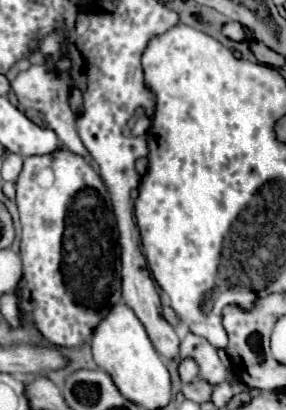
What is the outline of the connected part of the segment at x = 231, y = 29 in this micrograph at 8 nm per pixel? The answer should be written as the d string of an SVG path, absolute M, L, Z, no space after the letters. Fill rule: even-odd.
M226 22L226 24L222 26L222 36L230 38L232 42L242 42L242 40L246 40L246 32L244 32L244 28L240 26L240 22Z

